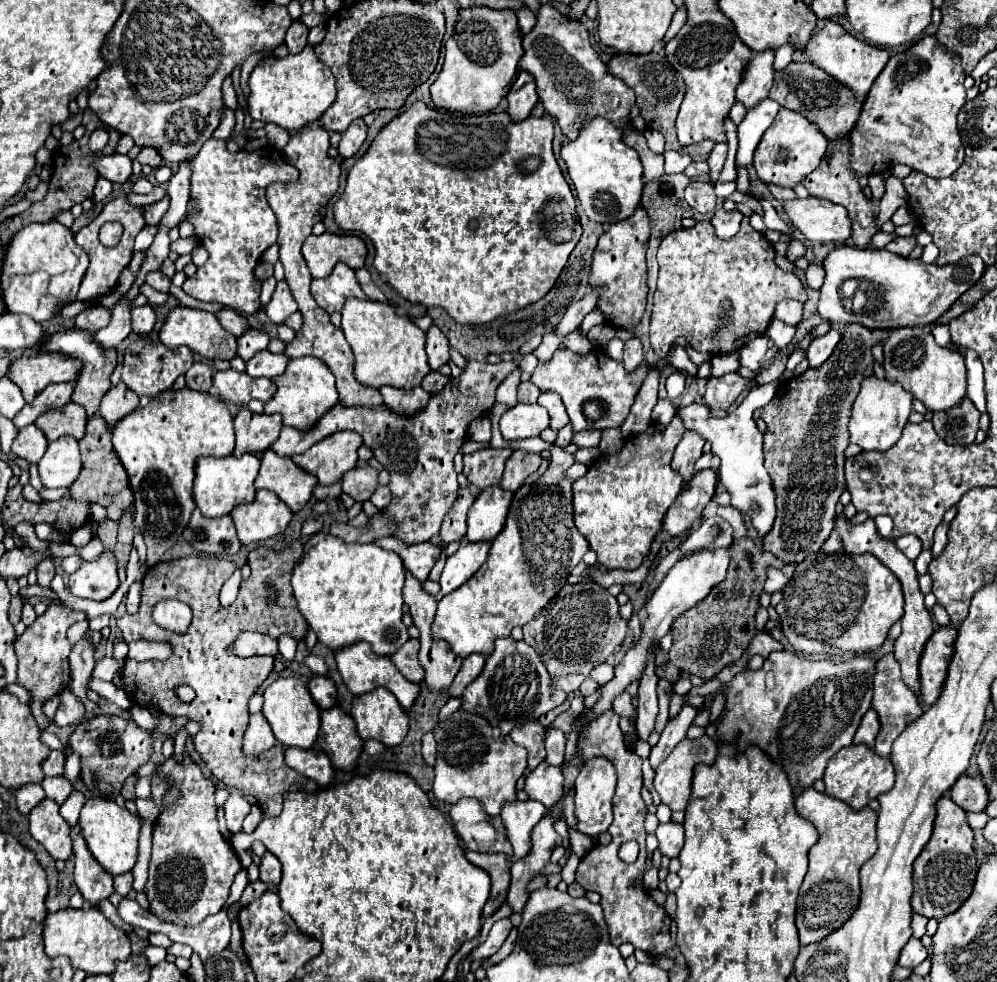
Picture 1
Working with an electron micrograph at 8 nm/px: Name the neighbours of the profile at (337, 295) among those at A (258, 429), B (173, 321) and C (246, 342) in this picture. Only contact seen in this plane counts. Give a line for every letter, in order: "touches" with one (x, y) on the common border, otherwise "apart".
A: apart
B: apart
C: apart

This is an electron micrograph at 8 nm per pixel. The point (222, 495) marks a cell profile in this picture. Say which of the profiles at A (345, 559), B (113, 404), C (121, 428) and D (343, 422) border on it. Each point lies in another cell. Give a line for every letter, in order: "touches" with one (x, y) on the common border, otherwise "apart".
A: apart
B: apart
C: touches (194, 472)
D: apart

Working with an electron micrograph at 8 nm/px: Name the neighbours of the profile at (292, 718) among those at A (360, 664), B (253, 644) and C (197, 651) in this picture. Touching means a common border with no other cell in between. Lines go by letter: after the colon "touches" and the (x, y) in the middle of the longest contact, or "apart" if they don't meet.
A: apart
B: apart
C: touches (281, 743)

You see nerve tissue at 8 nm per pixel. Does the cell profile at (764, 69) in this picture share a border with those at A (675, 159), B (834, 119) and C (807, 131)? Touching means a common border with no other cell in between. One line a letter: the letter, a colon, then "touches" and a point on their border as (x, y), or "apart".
A: apart
B: touches (772, 82)
C: apart

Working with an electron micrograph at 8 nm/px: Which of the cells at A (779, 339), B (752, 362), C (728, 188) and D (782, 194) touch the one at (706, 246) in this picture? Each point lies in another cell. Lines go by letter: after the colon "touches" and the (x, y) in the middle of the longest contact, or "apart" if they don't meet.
A: touches (768, 325)
B: touches (752, 340)
C: apart
D: apart

